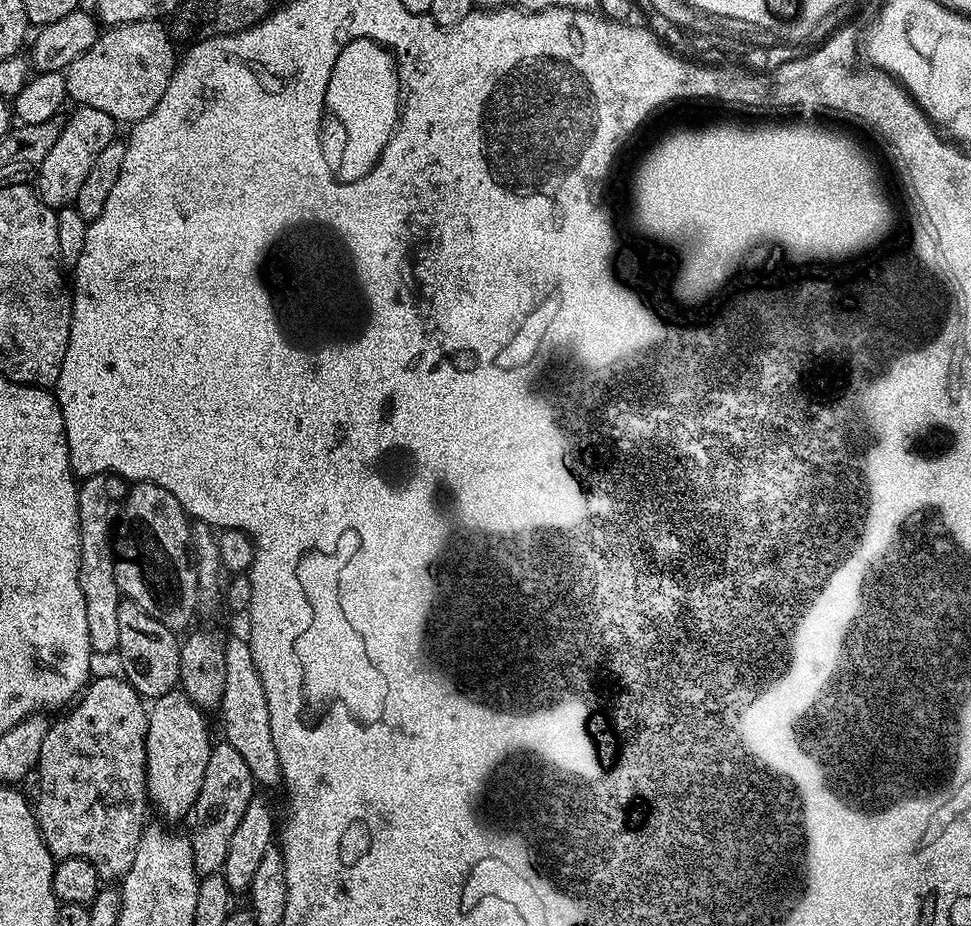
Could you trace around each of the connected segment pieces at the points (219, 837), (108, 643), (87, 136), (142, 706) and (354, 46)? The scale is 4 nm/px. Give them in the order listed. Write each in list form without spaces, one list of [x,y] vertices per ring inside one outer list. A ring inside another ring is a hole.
[[[225,740],[215,743],[210,760],[206,764],[202,788],[190,816],[190,821],[192,820],[190,839],[193,846],[193,864],[197,873],[216,874],[223,869],[227,850],[230,849],[230,838],[233,837],[234,830],[242,820],[255,792],[255,780],[252,779],[242,754]]]
[[[101,474],[86,476],[78,484],[78,518],[80,519],[80,573],[78,582],[86,598],[86,630],[90,634],[93,653],[115,653],[119,646],[118,610],[122,597],[114,574],[113,545],[108,545],[108,531],[112,524],[108,515],[112,512],[112,500],[119,501],[125,495],[126,484],[121,477]]]
[[[77,107],[75,111],[68,121],[66,119],[63,121],[58,142],[54,142],[50,154],[46,154],[34,176],[34,187],[40,201],[48,204],[53,210],[75,205],[78,190],[82,190],[86,174],[90,174],[94,162],[98,162],[98,154],[102,154],[102,150],[106,150],[106,146],[117,139],[118,124],[110,118],[110,114],[82,107]]]
[[[119,675],[97,676],[85,687],[75,703],[64,714],[65,716],[61,720],[53,719],[49,723],[48,733],[46,734],[46,739],[42,741],[42,750],[36,763],[34,773],[34,781],[36,780],[36,800],[34,796],[36,821],[53,858],[56,860],[86,858],[86,862],[90,862],[94,866],[94,870],[99,874],[101,881],[114,882],[110,880],[115,880],[116,882],[130,870],[131,863],[134,862],[135,852],[138,850],[140,833],[146,825],[146,818],[144,818],[144,804],[146,805],[146,789],[148,787],[148,775],[144,769],[144,736],[148,732],[146,700]]]
[[[360,35],[340,40],[339,47],[332,55],[332,67],[325,85],[324,97],[321,99],[318,126],[314,130],[314,152],[325,159],[332,172],[332,180],[338,182],[338,186],[354,186],[361,183],[362,178],[375,173],[391,147],[391,139],[394,138],[402,107],[403,71],[399,53],[395,52],[393,43]]]

